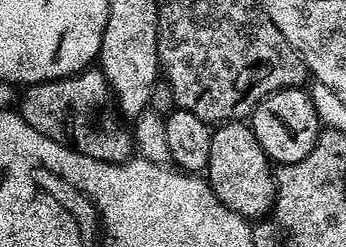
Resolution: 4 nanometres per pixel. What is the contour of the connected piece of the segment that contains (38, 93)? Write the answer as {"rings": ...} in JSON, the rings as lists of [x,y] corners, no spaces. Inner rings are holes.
{"rings":[[[86,68],[70,78],[56,78],[24,87],[19,94],[19,113],[35,132],[43,132],[43,136],[51,140],[66,143],[83,156],[104,162],[127,162],[134,157],[130,127],[124,126],[126,123],[117,109],[113,89],[99,68]]]}

